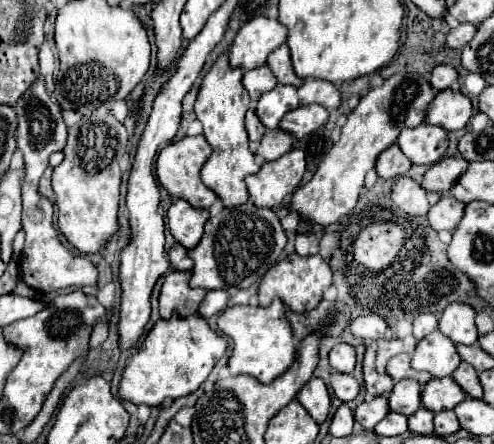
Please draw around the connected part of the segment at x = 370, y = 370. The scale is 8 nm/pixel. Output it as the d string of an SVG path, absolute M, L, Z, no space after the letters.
M375 342L367 344L363 358L363 378L369 396L387 396L393 388L393 380L387 374L377 374L375 370Z

